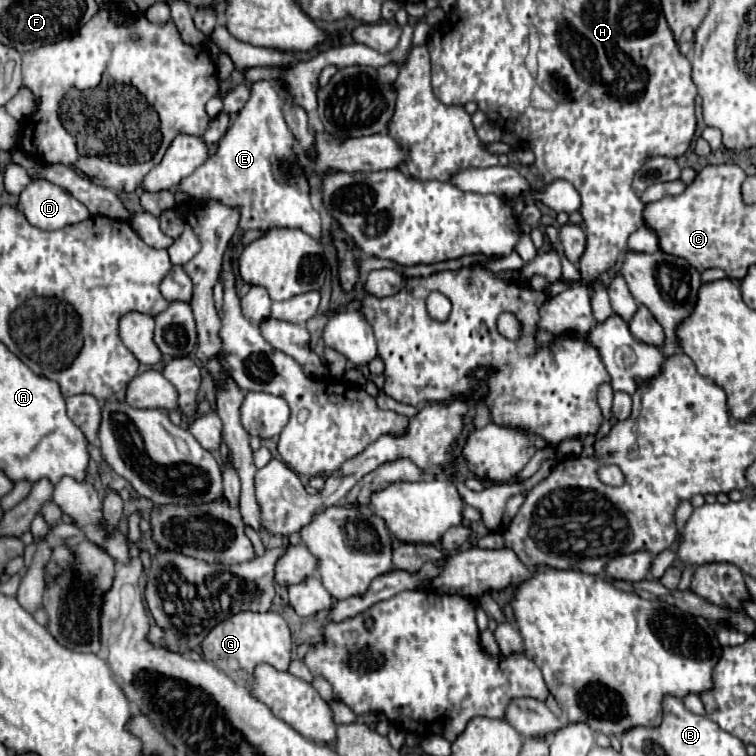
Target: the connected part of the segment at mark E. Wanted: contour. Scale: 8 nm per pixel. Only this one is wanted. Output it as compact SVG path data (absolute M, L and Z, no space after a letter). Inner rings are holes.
M256 81L250 85L250 99L238 111L236 119L228 127L226 135L218 143L218 151L204 165L200 165L190 177L182 179L180 189L190 195L190 207L202 207L210 199L218 199L220 203L230 203L230 207L242 207L242 227L240 229L272 229L272 227L296 227L308 233L314 239L320 239L320 215L312 209L308 181L300 175L294 161L294 137L284 121L282 103L276 87L270 81ZM282 161L290 163L294 179L282 179L282 169L278 167Z

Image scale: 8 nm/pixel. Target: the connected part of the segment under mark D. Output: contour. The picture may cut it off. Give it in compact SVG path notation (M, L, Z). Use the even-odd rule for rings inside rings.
M34 179L20 193L20 207L30 225L46 231L62 229L90 217L90 211L78 199L46 179Z

